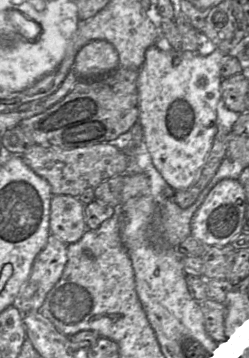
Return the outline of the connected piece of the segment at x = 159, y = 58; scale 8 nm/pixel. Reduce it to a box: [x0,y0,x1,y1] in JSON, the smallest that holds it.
[137,45,229,191]

